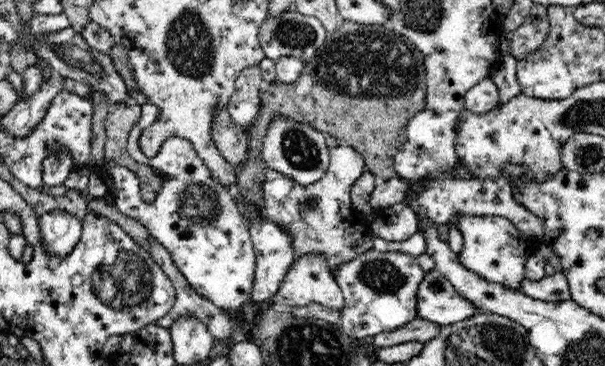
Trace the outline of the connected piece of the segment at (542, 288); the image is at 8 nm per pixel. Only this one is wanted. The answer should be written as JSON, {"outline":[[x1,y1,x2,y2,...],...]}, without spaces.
{"outline":[[562,271,545,275,541,280,532,281,525,277,518,284,520,291,527,296,544,301,564,301,570,299,568,280]]}

